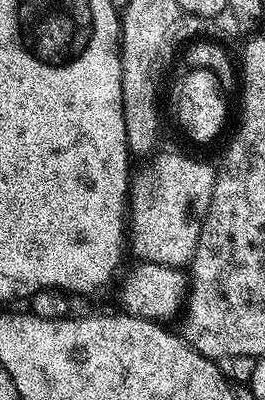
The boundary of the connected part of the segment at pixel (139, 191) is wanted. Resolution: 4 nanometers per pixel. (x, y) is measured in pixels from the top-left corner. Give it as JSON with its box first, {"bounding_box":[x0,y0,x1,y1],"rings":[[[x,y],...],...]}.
{"bounding_box":[128,154,218,268],"rings":[[[160,154],[153,159],[155,162],[150,170],[150,183],[147,186],[133,187],[132,205],[128,210],[128,244],[133,253],[135,250],[139,254],[137,257],[141,261],[186,268],[194,261],[202,225],[212,204],[212,192],[218,179],[218,170],[198,158],[189,158],[186,154]]]}

